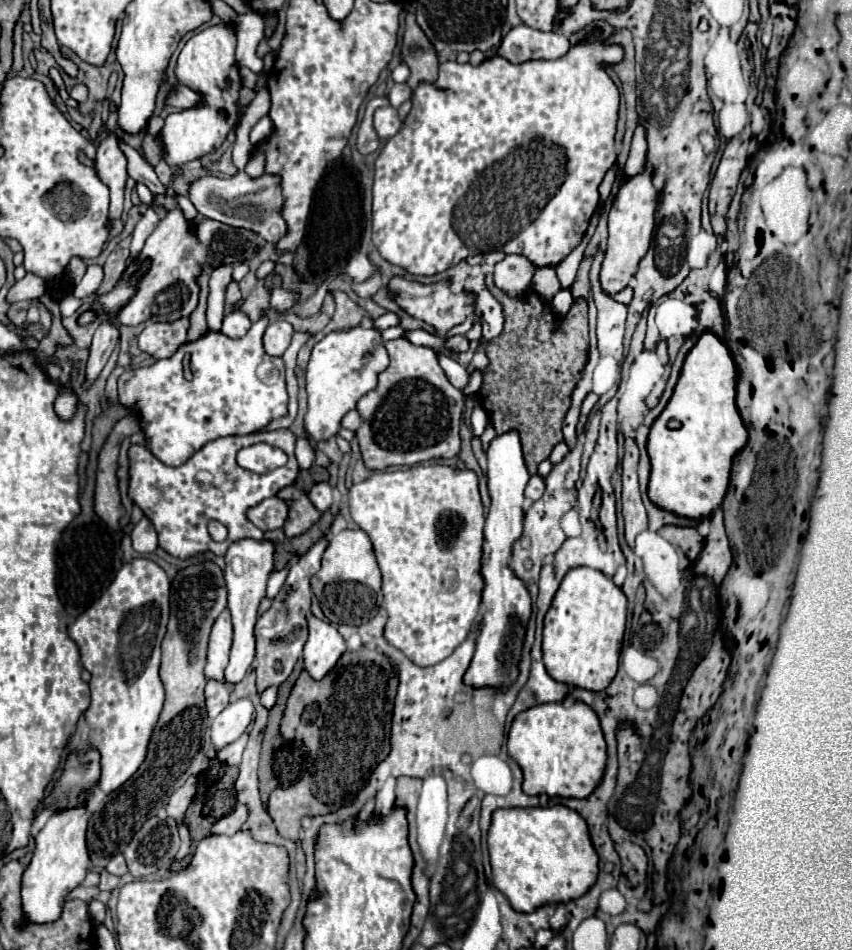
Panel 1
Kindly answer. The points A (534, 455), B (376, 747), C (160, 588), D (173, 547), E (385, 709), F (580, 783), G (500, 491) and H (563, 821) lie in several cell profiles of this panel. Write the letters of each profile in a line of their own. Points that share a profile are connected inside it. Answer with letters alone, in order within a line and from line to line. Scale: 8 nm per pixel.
A
B E
C
D
F
G
H

